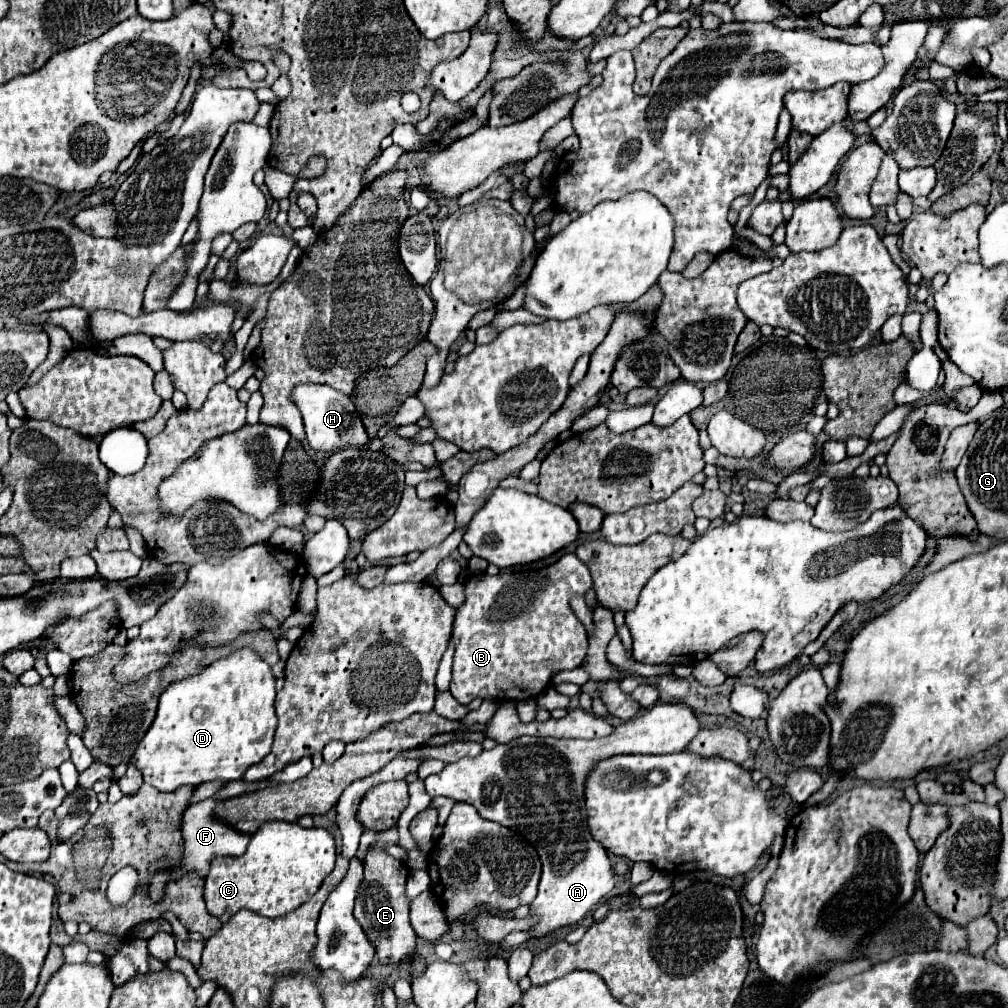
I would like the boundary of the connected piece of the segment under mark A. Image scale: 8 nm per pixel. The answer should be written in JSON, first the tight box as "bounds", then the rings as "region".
{"bounds":[424,703,700,939],"region":[[[656,703],[654,707],[642,711],[638,717],[624,721],[614,727],[614,731],[606,737],[598,739],[556,739],[556,737],[516,737],[508,743],[500,743],[494,749],[482,751],[478,757],[464,757],[460,761],[448,763],[440,773],[424,779],[426,793],[430,797],[450,797],[454,801],[470,803],[478,809],[484,819],[496,821],[500,825],[510,827],[512,831],[526,837],[538,851],[542,861],[542,879],[538,885],[538,895],[530,905],[530,915],[536,917],[536,925],[532,925],[526,933],[532,939],[546,937],[562,927],[576,925],[582,921],[602,897],[610,893],[614,887],[614,871],[608,859],[606,849],[592,837],[586,815],[586,781],[590,771],[604,759],[616,755],[666,755],[684,751],[686,745],[700,731],[700,723],[694,711],[684,703]]]}

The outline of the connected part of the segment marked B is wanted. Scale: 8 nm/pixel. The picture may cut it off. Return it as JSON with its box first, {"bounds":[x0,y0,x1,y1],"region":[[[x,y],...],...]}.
{"bounds":[452,553,590,705],"region":[[[566,553],[542,569],[470,577],[464,585],[466,601],[456,609],[452,629],[452,697],[462,705],[476,697],[522,701],[540,695],[554,673],[580,667],[588,651],[588,637],[570,599],[590,589],[590,569],[576,553]]]}

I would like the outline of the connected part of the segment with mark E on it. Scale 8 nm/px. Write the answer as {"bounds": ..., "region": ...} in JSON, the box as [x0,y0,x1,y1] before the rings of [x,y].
{"bounds":[354,827,416,965],"region":[[[390,827],[386,831],[376,833],[376,843],[370,845],[368,855],[364,859],[364,879],[358,887],[354,917],[366,931],[368,939],[376,947],[376,955],[382,965],[398,963],[406,957],[414,955],[416,933],[408,919],[408,901],[404,897],[404,883],[408,877],[406,864],[395,859],[386,851],[388,847],[398,845],[398,827]]]}

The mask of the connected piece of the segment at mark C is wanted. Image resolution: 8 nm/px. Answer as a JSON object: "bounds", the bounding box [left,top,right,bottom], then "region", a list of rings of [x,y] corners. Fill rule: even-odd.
{"bounds":[204,821,334,923],"region":[[[268,821],[254,835],[242,857],[216,857],[204,885],[208,913],[226,923],[240,909],[250,909],[266,917],[294,911],[308,901],[324,877],[334,869],[334,837],[322,827],[304,829],[298,823]]]}

